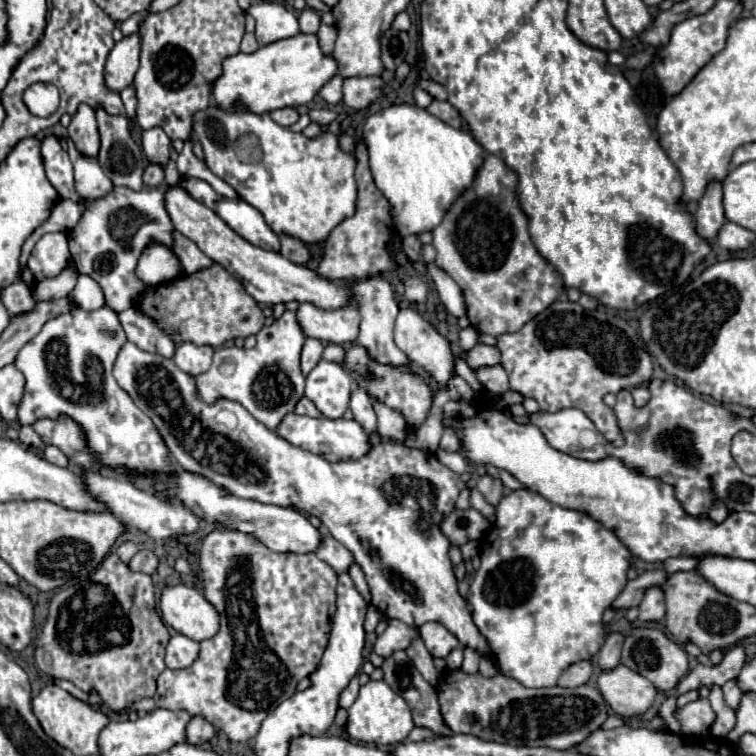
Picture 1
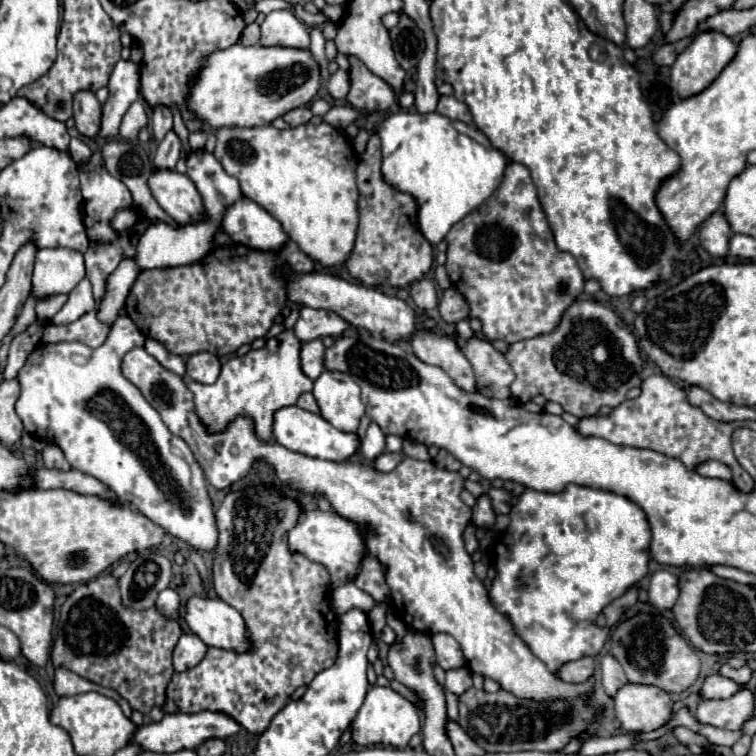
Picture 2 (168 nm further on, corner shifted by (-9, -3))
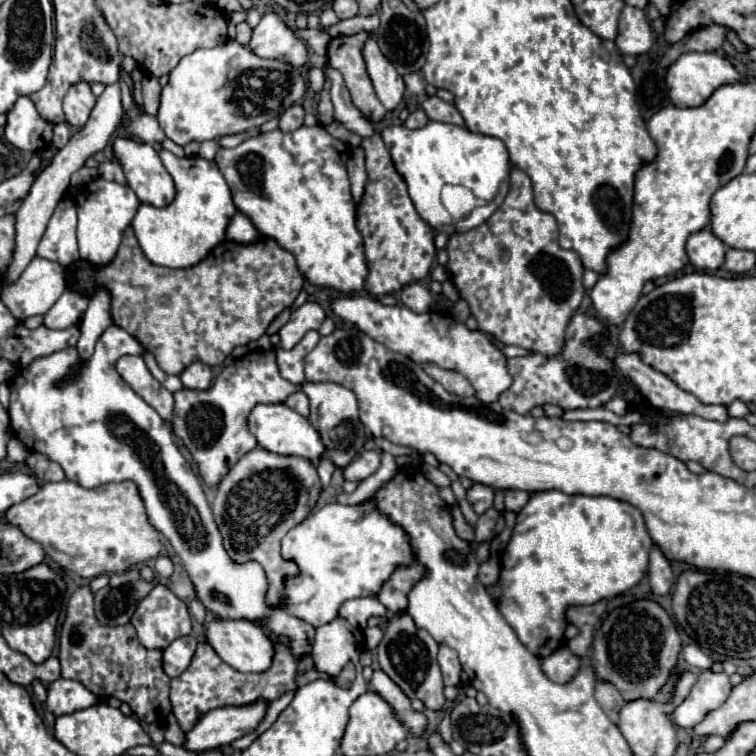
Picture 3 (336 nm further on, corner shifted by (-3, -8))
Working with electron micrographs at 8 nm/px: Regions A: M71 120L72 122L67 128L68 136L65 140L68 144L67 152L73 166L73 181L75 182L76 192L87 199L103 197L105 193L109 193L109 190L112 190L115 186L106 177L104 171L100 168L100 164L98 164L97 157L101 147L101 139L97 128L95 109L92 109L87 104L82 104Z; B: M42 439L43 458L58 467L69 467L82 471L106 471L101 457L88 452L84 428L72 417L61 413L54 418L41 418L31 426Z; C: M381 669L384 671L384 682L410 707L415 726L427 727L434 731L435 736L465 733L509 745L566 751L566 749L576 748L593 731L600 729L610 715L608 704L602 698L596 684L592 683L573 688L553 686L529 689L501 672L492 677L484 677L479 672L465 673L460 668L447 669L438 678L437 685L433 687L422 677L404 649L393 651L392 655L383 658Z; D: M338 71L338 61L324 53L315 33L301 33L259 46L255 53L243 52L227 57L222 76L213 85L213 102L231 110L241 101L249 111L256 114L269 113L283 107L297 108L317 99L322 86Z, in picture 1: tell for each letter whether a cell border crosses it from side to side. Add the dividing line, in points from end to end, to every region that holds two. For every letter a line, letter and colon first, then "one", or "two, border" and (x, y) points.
A: two, border (68, 135), (79, 152), (96, 159)
B: two, border (44, 447), (52, 444), (65, 456), (70, 464)
C: two, border (434, 687), (441, 722), (450, 732)
D: one

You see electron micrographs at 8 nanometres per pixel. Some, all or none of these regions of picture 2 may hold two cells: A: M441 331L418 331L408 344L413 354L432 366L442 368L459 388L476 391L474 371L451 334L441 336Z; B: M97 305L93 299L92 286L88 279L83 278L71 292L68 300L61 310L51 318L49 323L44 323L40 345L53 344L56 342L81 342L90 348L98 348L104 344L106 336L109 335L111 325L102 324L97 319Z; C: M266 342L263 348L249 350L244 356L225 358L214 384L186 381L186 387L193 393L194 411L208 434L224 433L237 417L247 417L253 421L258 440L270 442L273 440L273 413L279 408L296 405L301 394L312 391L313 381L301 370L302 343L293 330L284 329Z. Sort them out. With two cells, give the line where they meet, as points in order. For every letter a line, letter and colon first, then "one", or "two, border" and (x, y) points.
A: one
B: two, border (95, 309), (85, 311), (69, 323), (56, 324), (50, 322)
C: one

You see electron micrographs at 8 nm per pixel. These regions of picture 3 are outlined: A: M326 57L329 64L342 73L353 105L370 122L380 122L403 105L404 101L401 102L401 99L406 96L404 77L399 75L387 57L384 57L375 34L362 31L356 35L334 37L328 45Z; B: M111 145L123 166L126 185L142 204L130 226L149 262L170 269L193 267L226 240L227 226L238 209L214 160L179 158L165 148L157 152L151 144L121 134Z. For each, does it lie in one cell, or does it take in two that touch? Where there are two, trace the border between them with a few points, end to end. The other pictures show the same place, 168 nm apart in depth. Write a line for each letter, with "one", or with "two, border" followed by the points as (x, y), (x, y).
A: two, border (370, 34), (364, 41), (360, 52), (366, 72), (374, 88), (374, 93), (389, 113)
B: two, border (158, 152), (160, 161), (174, 183), (174, 198), (164, 207), (142, 204)

